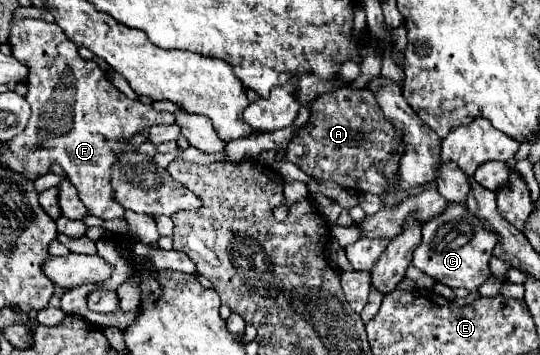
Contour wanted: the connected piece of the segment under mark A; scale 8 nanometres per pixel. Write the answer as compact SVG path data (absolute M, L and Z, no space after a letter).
M344 86L344 88L334 88L332 92L322 94L310 106L310 118L306 126L300 128L298 134L290 140L286 160L296 164L300 170L304 170L308 176L316 180L332 180L348 190L362 192L362 194L370 192L380 196L386 192L388 184L394 180L402 154L404 154L404 132L394 128L394 124L384 116L372 90L368 88L354 90L350 86Z

